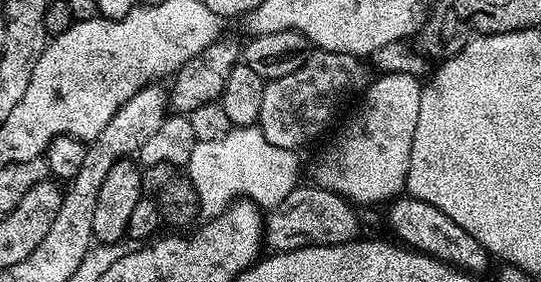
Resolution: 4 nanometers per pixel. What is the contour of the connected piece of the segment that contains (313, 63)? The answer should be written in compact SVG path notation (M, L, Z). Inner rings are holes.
M316 49L309 52L306 63L290 75L273 77L262 91L262 111L258 128L260 134L274 147L300 151L307 141L312 141L332 121L343 101L359 94L369 84L368 69L361 58L342 55L338 51Z

